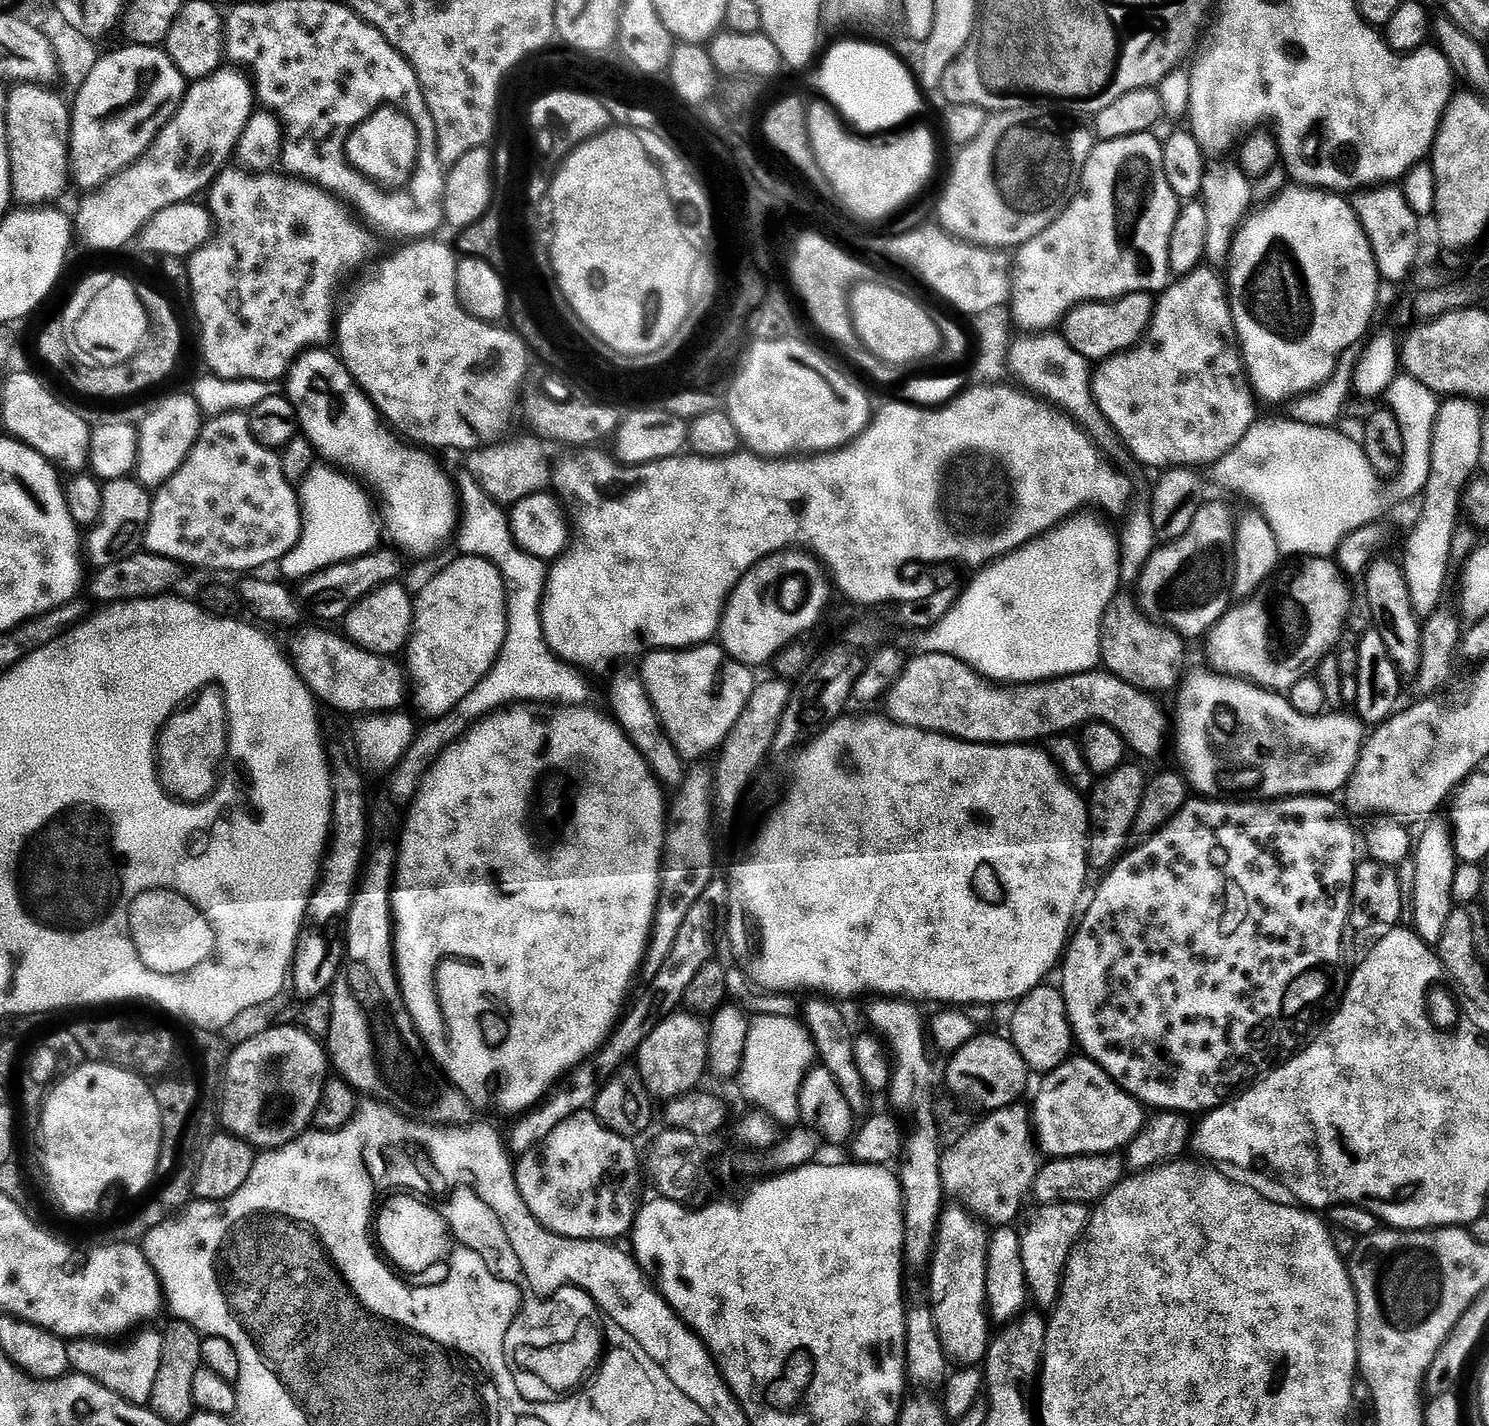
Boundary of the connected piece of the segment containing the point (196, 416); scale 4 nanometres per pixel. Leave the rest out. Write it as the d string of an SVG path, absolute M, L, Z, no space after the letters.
M195 395L166 397L144 421L138 424L139 479L144 482L156 480L157 485L167 482L180 469L182 462L186 462L205 423L205 417L200 411Z

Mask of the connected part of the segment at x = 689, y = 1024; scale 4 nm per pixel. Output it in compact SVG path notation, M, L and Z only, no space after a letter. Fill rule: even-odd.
M677 1010L642 1042L634 1057L634 1068L653 1098L661 1102L676 1100L701 1087L700 1079L708 1072L708 1029L709 1025L699 1015Z

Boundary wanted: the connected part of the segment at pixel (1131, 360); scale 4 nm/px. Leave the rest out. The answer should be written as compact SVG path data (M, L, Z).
M1200 266L1169 283L1159 293L1156 313L1144 333L1144 339L1135 348L1103 361L1092 372L1092 392L1102 414L1112 423L1121 442L1140 464L1149 469L1199 469L1200 464L1211 466L1238 446L1258 419L1257 397L1244 366L1240 339L1236 337L1236 323L1232 317L1225 277L1211 267Z

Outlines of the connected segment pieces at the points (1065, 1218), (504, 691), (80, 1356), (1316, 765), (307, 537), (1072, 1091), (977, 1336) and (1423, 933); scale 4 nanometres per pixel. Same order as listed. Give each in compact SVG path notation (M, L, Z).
M1063 1202L1041 1203L1036 1207L1040 1208L1029 1214L1028 1221L1025 1222L1024 1228L1019 1229L1019 1233L1031 1299L1036 1299L1041 1304L1037 1304L1041 1309L1048 1310L1055 1305L1059 1297L1060 1284L1064 1280L1064 1267L1068 1265L1074 1246L1083 1236L1084 1229L1088 1227L1090 1212L1085 1205Z
M469 471L461 472L461 476L457 475L454 480L458 500L462 505L462 515L458 520L459 551L466 556L481 556L484 560L491 562L502 574L504 589L508 591L506 642L502 646L499 658L496 659L494 666L486 674L486 678L482 678L482 682L478 682L478 686L474 686L474 690L470 690L470 694L466 694L466 698L462 698L462 702L458 702L458 706L454 706L454 710L438 717L437 720L419 725L414 742L410 742L410 750L406 750L406 754L402 754L398 766L392 769L387 777L387 780L389 779L388 796L392 800L411 802L416 796L416 791L420 789L422 778L428 773L430 766L440 757L442 752L446 751L455 740L460 740L481 717L488 716L491 712L499 711L509 704L516 703L516 699L519 697L563 697L565 700L583 699L587 702L590 698L588 684L580 677L581 669L561 660L553 652L544 637L540 607L544 605L544 586L548 582L548 568L545 561L538 557L532 557L519 548L511 534L509 513L482 488Z
M148 1330L137 1331L131 1337L133 1340L121 1348L116 1345L119 1343L105 1342L100 1338L68 1340L71 1371L98 1382L106 1390L118 1394L123 1400L129 1400L131 1404L147 1405L154 1394L154 1382L158 1382L158 1370L162 1366L164 1334L160 1330L144 1331Z
M1212 670L1189 671L1181 680L1176 693L1176 712L1172 714L1172 743L1177 750L1176 758L1179 762L1181 773L1188 781L1189 787L1201 797L1220 798L1224 792L1245 792L1245 797L1259 798L1261 801L1283 800L1285 798L1299 798L1301 796L1315 796L1317 794L1336 794L1339 790L1347 789L1348 780L1354 774L1360 751L1364 749L1366 728L1355 715L1336 716L1340 714L1321 714L1319 716L1303 716L1294 710L1291 699L1287 695L1279 696L1279 691L1269 690L1264 686L1257 686L1243 678L1216 673Z
M317 466L299 485L298 495L304 528L300 532L300 541L296 543L295 555L312 556L313 569L329 568L331 564L370 555L381 547L382 524L377 509L369 493L353 477L332 466Z
M1083 1054L1073 1055L1043 1080L1036 1101L1030 1104L1030 1115L1035 1143L1045 1157L1092 1158L1088 1156L1124 1150L1145 1126L1145 1105L1118 1087Z
M959 1206L943 1209L936 1248L930 1265L932 1301L937 1332L947 1355L960 1366L976 1366L988 1352L990 1309L988 1307L989 1229L971 1212Z
M1447 823L1432 824L1418 836L1414 844L1414 859L1411 861L1410 920L1412 916L1414 931L1430 946L1439 945L1454 907L1452 887L1457 863L1454 836Z

